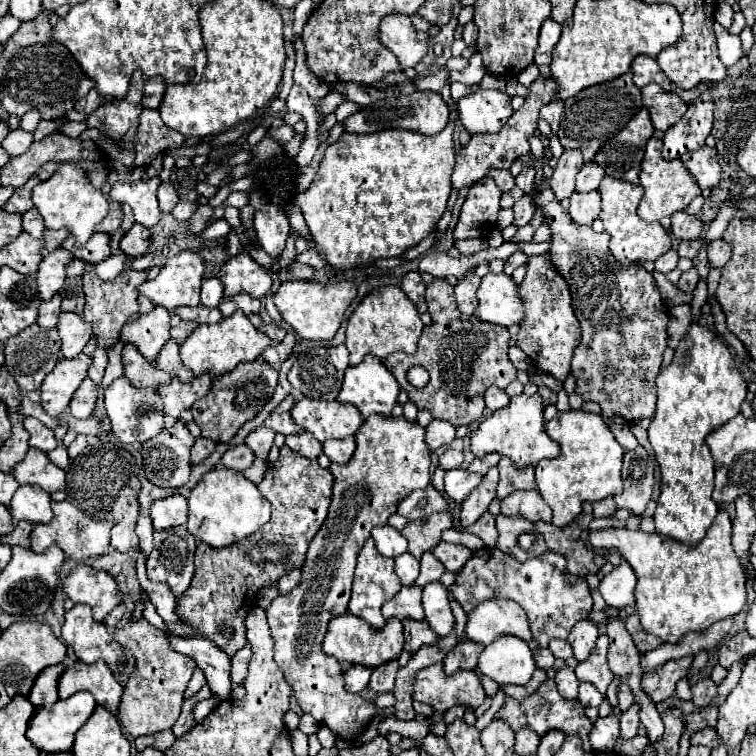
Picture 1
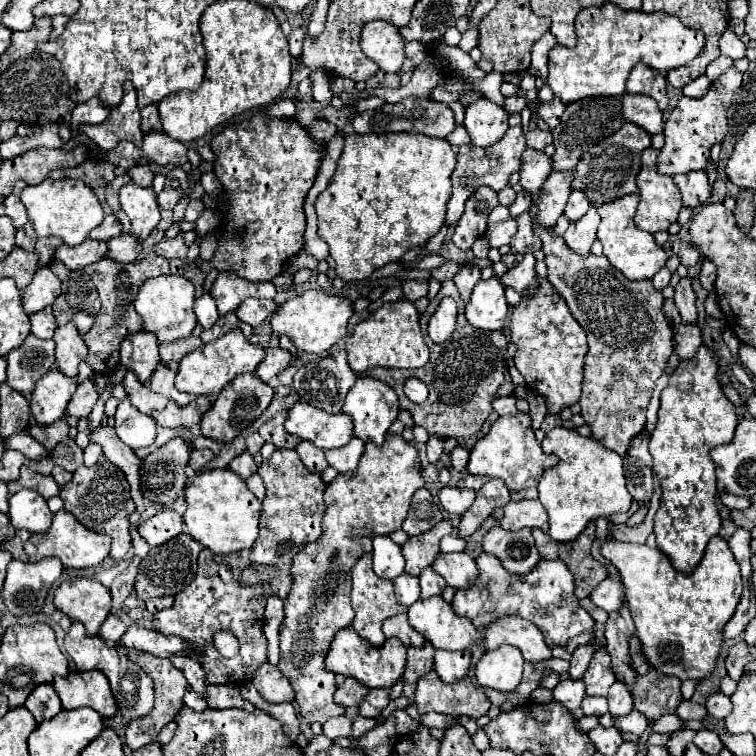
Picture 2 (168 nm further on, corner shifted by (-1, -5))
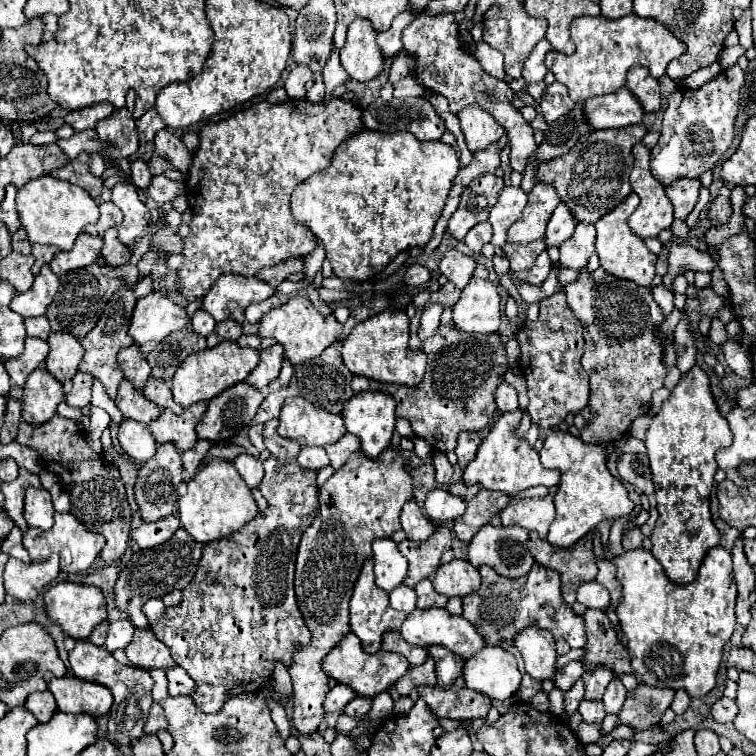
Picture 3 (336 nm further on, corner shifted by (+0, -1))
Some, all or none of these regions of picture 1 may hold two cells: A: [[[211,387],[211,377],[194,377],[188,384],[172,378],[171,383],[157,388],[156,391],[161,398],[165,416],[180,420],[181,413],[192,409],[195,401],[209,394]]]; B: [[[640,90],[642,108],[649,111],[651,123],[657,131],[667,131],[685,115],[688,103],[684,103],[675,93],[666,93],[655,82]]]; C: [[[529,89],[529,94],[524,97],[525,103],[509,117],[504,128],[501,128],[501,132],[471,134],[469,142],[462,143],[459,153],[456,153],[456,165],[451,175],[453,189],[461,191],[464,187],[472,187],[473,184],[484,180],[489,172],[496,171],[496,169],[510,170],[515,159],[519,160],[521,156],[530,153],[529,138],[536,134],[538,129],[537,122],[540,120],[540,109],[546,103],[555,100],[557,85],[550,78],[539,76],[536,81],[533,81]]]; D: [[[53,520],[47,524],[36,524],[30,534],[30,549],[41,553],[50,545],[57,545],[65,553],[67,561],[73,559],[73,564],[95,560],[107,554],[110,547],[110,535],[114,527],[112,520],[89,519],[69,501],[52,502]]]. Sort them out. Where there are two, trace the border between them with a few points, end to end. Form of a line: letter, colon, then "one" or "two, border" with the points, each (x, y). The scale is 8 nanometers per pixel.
A: one
B: one
C: one
D: one

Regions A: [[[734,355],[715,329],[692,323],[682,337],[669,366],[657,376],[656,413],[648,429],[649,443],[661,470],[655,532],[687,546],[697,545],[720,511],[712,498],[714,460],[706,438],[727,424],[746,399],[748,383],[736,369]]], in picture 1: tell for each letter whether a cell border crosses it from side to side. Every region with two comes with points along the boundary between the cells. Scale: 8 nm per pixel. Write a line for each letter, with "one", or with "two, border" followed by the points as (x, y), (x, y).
A: one

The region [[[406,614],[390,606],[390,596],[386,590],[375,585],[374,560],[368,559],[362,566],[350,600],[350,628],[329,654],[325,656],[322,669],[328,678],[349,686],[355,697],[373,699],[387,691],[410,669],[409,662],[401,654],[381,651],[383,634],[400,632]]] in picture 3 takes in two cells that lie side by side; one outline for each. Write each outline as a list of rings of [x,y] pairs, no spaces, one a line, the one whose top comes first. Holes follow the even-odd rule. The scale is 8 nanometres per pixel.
[[[368,559],[362,566],[350,600],[351,632],[359,637],[363,651],[369,654],[381,651],[383,634],[389,631],[400,632],[405,618],[405,613],[390,606],[389,593],[375,585],[374,560]]]
[[[349,631],[341,642],[338,642],[325,656],[322,669],[328,678],[349,686],[355,697],[373,699],[377,694],[387,691],[394,683],[398,682],[408,672],[410,666],[401,654],[383,651],[373,654],[364,652],[359,637]]]

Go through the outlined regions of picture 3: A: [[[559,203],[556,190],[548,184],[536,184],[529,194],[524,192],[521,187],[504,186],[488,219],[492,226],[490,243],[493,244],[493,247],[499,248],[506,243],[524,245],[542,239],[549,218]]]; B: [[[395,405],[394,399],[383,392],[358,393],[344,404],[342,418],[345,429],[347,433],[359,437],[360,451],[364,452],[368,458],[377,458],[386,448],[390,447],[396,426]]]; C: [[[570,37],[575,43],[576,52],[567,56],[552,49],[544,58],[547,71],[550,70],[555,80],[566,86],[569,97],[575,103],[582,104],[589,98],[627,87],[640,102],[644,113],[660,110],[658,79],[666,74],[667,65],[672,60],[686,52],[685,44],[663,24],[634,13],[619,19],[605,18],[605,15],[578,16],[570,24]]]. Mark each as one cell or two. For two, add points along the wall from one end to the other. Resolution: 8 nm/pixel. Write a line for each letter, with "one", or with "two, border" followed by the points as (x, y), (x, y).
A: two, border (527, 194), (525, 205), (519, 217), (506, 230), (506, 242)
B: one
C: two, border (657, 79), (642, 65), (633, 65), (625, 74), (625, 86)

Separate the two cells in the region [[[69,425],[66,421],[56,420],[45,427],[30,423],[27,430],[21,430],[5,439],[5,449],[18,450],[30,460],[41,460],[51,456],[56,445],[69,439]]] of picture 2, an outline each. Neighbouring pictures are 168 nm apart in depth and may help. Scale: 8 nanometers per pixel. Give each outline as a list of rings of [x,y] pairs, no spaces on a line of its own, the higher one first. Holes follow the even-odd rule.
[[[62,419],[56,420],[56,422],[45,427],[30,423],[27,430],[31,437],[38,440],[42,447],[46,447],[48,451],[54,450],[56,445],[69,439],[69,425]]]
[[[21,430],[12,434],[12,436],[5,439],[4,446],[5,449],[18,450],[18,453],[24,454],[26,458],[33,461],[51,456],[51,451],[42,447],[38,440],[31,437],[28,430]]]

